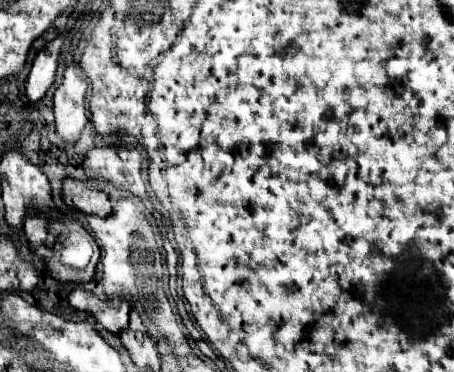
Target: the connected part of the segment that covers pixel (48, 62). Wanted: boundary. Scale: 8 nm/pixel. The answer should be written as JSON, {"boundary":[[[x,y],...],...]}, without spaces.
{"boundary":[[[42,49],[34,57],[32,69],[26,79],[26,97],[32,103],[38,103],[46,95],[46,91],[54,83],[56,67],[58,67],[58,51],[44,51]]]}

